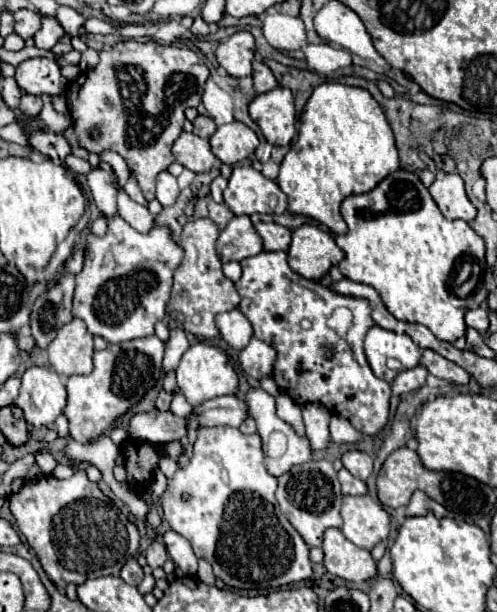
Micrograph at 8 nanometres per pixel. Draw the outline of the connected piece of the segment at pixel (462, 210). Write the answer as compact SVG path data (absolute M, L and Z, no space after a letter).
M440 173L428 189L446 219L464 219L466 223L476 219L476 209L466 195L464 179L460 175Z

